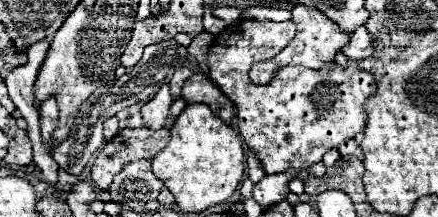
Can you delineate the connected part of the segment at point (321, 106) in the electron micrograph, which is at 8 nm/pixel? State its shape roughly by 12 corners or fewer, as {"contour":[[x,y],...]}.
{"contour":[[240,19],[210,45],[262,169],[308,169],[366,125],[374,77],[280,67],[292,19]]}

